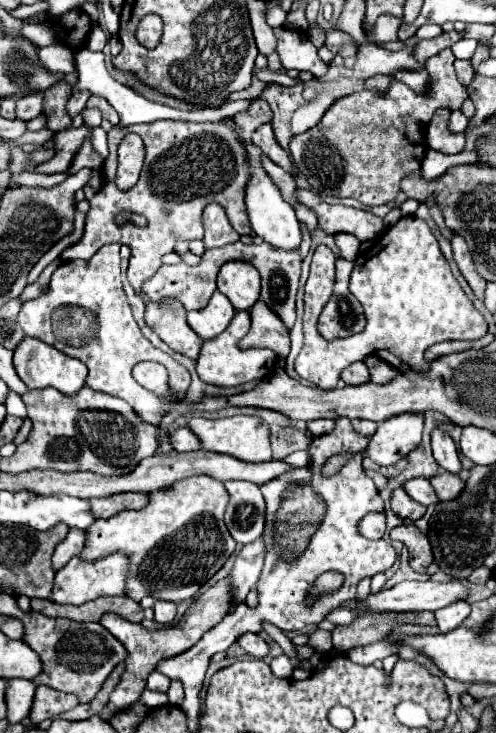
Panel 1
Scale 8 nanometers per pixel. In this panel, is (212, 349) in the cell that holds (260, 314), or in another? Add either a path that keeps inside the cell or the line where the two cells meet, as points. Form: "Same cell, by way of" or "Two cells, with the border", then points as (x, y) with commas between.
Two cells, with the border (249, 311), (251, 327), (249, 333), (239, 342), (239, 346), (242, 349), (269, 349), (270, 351), (275, 352), (280, 361)

